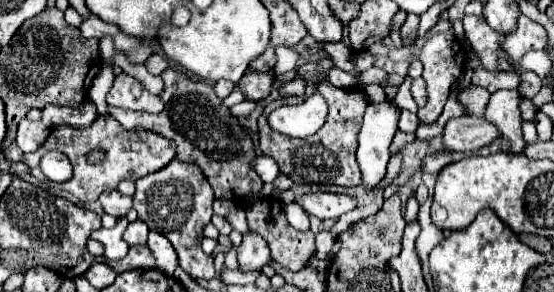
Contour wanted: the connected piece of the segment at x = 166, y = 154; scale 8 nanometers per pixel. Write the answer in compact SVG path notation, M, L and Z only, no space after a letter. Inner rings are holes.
M98 118L90 128L86 130L78 130L72 126L58 126L50 132L50 136L46 138L46 142L42 144L42 148L38 148L36 152L24 154L22 160L30 166L32 176L36 176L38 180L48 180L42 170L40 170L40 158L50 152L50 150L58 150L62 154L66 154L72 162L72 178L62 182L62 184L54 184L54 188L70 192L72 196L76 196L80 202L86 200L98 200L98 196L104 190L114 190L122 180L138 180L150 172L162 170L166 164L172 162L172 158L176 156L176 148L174 144L154 132L146 132L146 130L124 130L122 124L118 124L118 120L110 118ZM92 150L104 150L104 160L100 160L98 164L90 164L88 162L88 154Z

